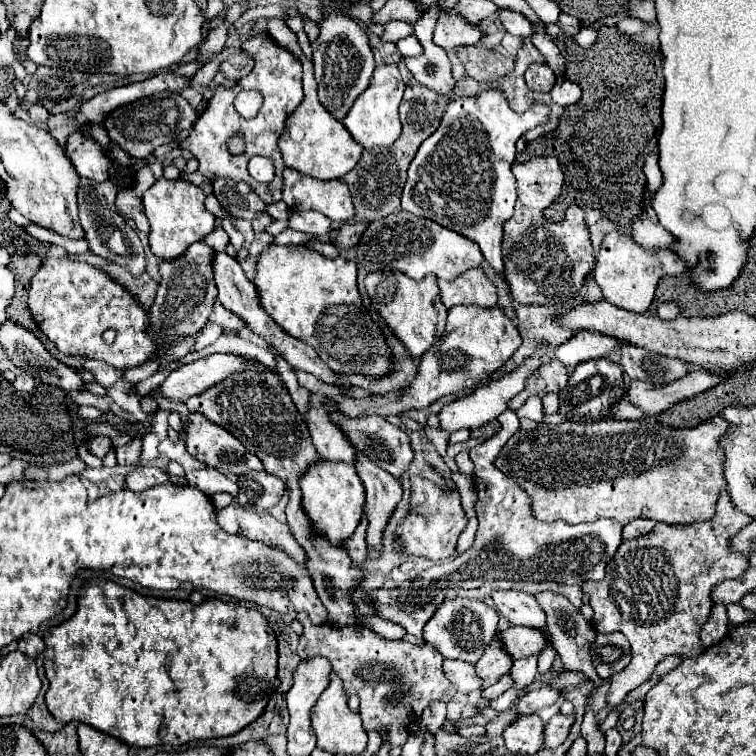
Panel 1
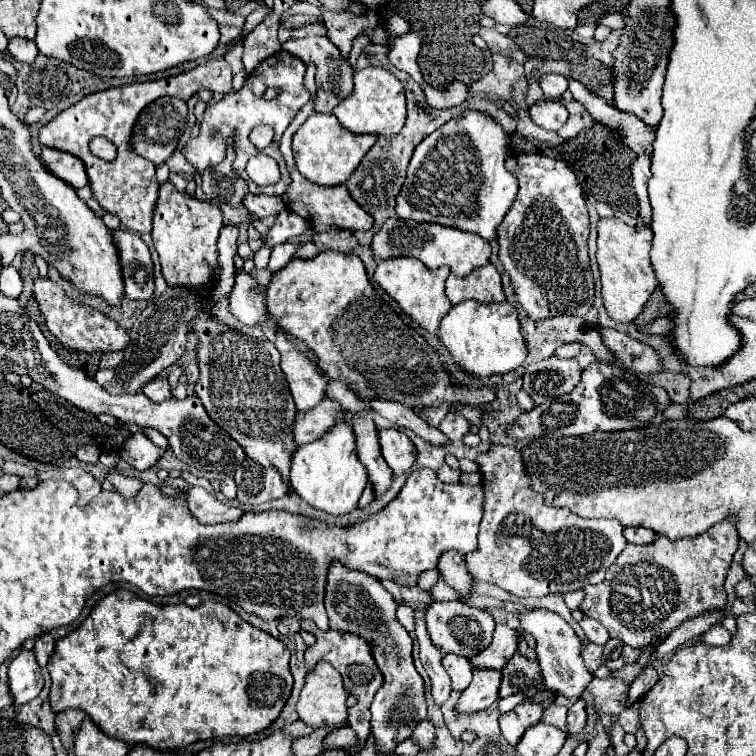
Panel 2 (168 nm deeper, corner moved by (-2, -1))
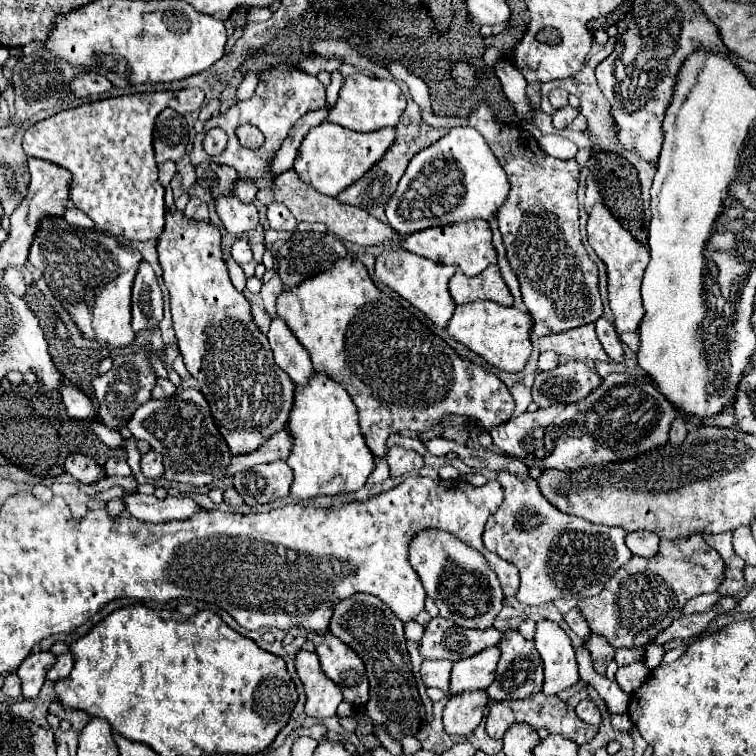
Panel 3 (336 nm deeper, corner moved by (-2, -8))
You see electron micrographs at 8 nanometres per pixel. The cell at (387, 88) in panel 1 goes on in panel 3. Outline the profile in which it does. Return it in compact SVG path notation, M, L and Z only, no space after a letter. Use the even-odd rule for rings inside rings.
M354 74L346 78L336 104L330 110L328 122L340 124L354 132L374 132L386 126L396 126L400 116L404 114L404 106L406 106L406 98L396 82L380 80L366 74Z

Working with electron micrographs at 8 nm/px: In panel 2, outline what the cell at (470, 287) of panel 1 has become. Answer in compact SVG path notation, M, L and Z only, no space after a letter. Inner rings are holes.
M492 263L472 271L466 277L458 277L450 273L446 279L446 295L452 301L452 305L462 303L466 299L476 299L482 303L506 301L500 273Z

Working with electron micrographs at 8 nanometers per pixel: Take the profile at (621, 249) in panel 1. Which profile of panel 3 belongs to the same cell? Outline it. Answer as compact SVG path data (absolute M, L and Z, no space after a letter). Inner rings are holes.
M598 204L590 212L590 220L588 220L586 230L588 230L590 246L600 256L600 260L606 264L608 300L610 300L610 310L614 312L616 332L618 334L636 332L640 326L640 318L644 318L644 306L642 306L642 298L640 298L640 280L642 280L644 268L650 260L650 252L626 228L622 228L622 224L616 218L612 218L610 210L602 204Z

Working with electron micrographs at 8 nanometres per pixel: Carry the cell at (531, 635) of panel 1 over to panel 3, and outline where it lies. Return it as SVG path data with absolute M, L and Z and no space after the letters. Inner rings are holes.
M492 646L482 650L472 658L464 658L452 668L450 692L460 694L464 690L484 690L496 678L496 662L500 658L500 648Z

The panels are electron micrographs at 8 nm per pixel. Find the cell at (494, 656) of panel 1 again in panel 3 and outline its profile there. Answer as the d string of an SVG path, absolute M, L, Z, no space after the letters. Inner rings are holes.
M470 690L452 696L442 714L444 730L448 734L460 734L460 736L470 734L472 730L478 728L484 716L484 706L488 706L486 690Z

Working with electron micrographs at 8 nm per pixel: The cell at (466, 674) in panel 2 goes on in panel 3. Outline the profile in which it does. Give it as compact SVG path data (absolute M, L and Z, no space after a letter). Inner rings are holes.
M424 660L422 662L422 678L426 682L426 686L436 686L440 688L442 692L448 694L448 678L450 678L450 672L452 672L452 662L444 662L444 660Z

